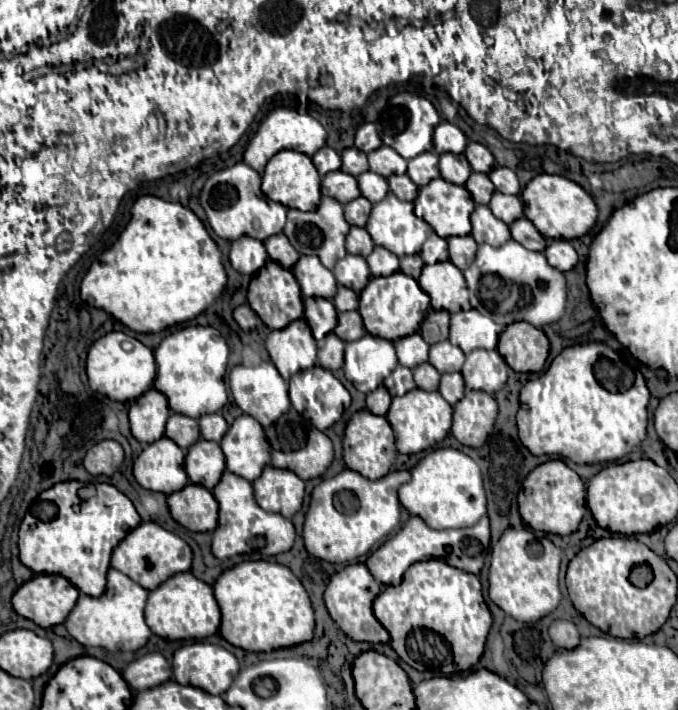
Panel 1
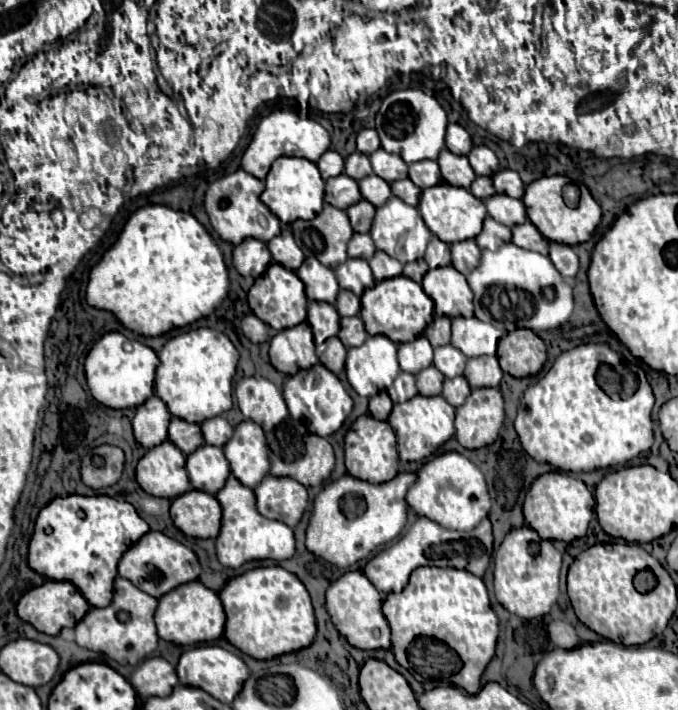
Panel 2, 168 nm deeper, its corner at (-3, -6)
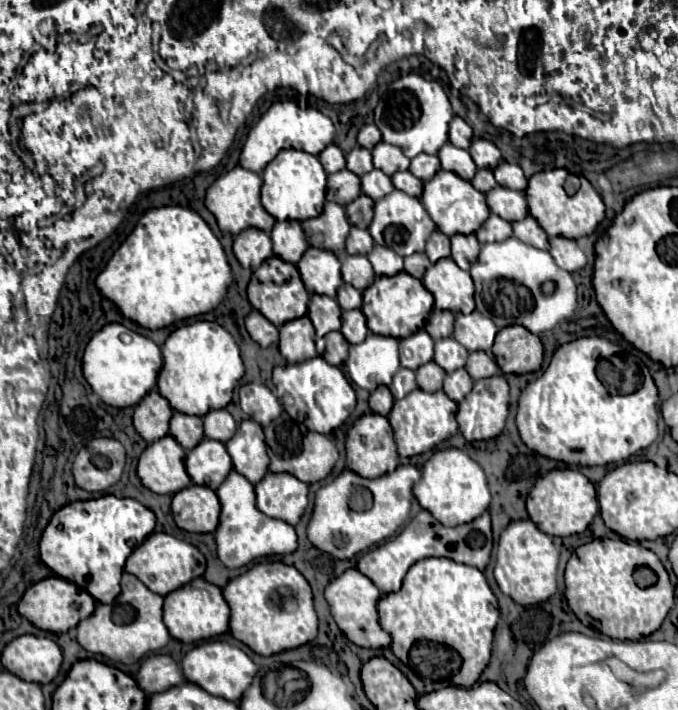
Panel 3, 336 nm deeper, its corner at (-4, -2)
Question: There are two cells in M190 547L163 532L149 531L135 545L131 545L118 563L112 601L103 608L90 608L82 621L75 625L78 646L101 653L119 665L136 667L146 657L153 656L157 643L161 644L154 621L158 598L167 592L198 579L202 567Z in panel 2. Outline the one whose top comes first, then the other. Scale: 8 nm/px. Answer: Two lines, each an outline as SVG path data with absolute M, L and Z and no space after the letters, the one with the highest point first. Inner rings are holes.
M149 531L135 545L131 545L118 563L118 576L126 578L139 587L139 590L158 599L167 592L198 579L202 567L190 547L174 540L163 532Z
M116 576L112 601L103 608L90 608L82 621L75 625L75 640L78 646L101 653L119 665L128 664L136 667L146 657L153 656L157 643L161 644L154 621L154 612L158 599L139 590L129 580Z

